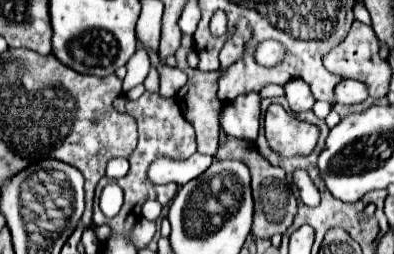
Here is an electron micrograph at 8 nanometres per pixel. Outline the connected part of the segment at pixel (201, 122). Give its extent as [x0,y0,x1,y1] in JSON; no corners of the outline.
[175,36,221,156]

